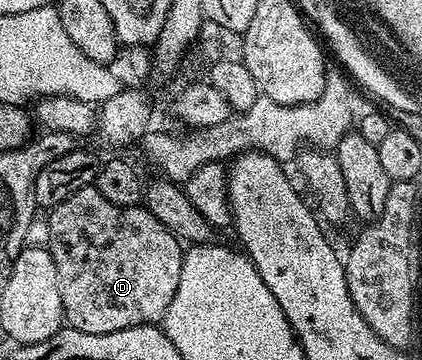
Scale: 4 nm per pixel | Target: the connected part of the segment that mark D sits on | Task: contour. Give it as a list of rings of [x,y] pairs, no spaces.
[[[90,185],[79,189],[75,193],[71,193],[60,205],[52,208],[48,215],[49,240],[47,240],[47,246],[51,257],[55,261],[55,273],[59,273],[59,297],[63,300],[64,322],[68,326],[74,327],[76,331],[82,331],[83,333],[102,335],[103,333],[115,333],[119,329],[138,327],[143,323],[157,325],[164,320],[167,313],[167,305],[171,305],[171,297],[175,297],[175,289],[179,289],[183,243],[182,240],[177,239],[167,230],[163,225],[163,221],[159,221],[149,212],[148,207],[144,205],[120,207],[111,201],[107,201],[107,197],[103,197],[103,193],[99,193],[99,189],[95,185]]]

